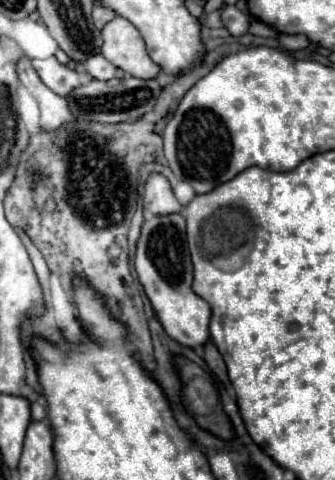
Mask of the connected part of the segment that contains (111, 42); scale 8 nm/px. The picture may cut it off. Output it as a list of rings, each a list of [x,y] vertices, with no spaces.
[[[114,17],[106,23],[102,39],[102,55],[122,71],[140,79],[154,79],[160,73],[160,67],[146,53],[144,39],[128,19]]]

